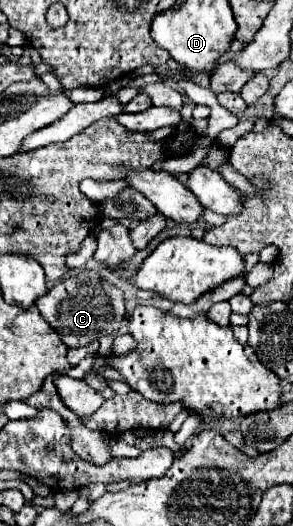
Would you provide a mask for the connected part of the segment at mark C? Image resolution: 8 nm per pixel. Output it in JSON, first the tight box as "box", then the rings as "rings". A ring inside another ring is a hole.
{"box":[35,269,125,347],"rings":[[[83,269],[59,281],[53,289],[47,291],[47,295],[39,297],[35,305],[39,307],[43,319],[57,331],[57,335],[67,347],[81,347],[91,341],[99,341],[101,335],[109,333],[103,331],[103,325],[107,329],[107,323],[115,323],[125,317],[123,291],[99,277],[99,273],[93,269]]]}

